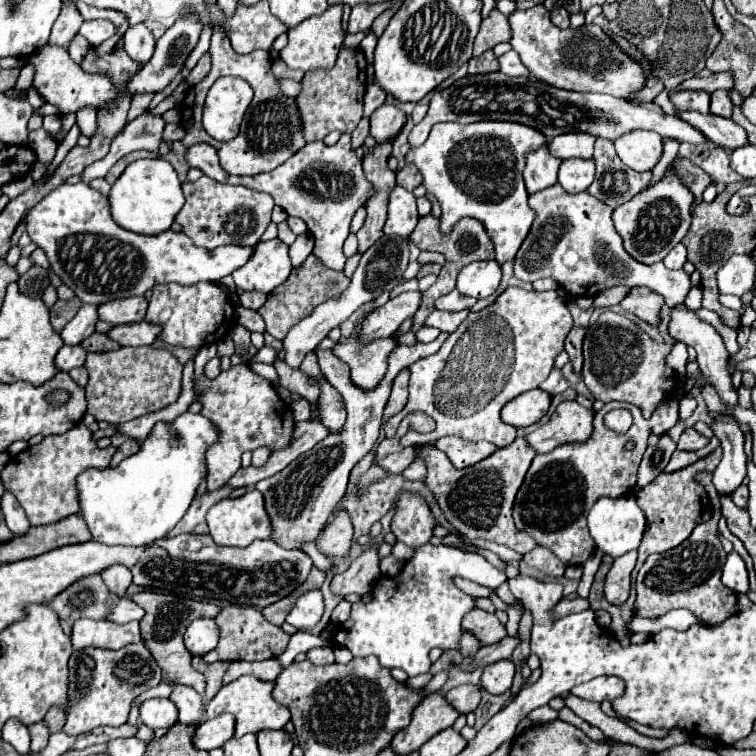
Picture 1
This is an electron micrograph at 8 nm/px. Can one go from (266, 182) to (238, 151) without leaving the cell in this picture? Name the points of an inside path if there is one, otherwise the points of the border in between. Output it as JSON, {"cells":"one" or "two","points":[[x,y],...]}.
{"cells":"two","points":[[212,145],[218,153],[220,166],[229,175],[255,176],[264,172],[271,172],[280,164],[286,163]]}

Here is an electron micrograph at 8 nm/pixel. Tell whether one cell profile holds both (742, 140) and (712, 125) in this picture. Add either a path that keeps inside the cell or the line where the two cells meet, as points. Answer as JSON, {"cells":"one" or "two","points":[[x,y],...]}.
{"cells":"one","points":[[725,139]]}

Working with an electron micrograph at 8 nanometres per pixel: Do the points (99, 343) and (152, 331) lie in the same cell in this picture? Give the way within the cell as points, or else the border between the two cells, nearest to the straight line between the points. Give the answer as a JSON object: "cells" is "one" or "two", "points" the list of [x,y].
{"cells":"two","points":[[105,333],[106,336],[109,336],[112,340],[115,340],[115,343],[120,344],[121,347]]}

